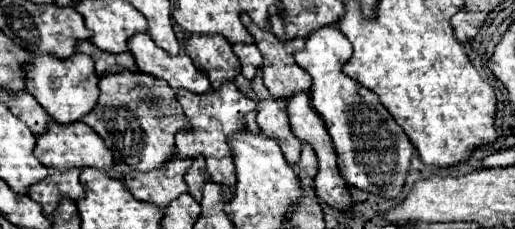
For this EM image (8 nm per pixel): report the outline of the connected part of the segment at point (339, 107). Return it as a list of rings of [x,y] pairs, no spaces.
[[[336,26],[320,28],[306,40],[306,48],[294,54],[296,64],[312,76],[310,100],[318,116],[324,120],[334,142],[342,178],[350,186],[366,190],[370,194],[396,198],[404,190],[414,146],[412,142],[408,142],[408,136],[394,122],[390,112],[380,104],[378,96],[358,86],[342,72],[342,66],[350,56],[352,44],[342,32],[338,32]]]

